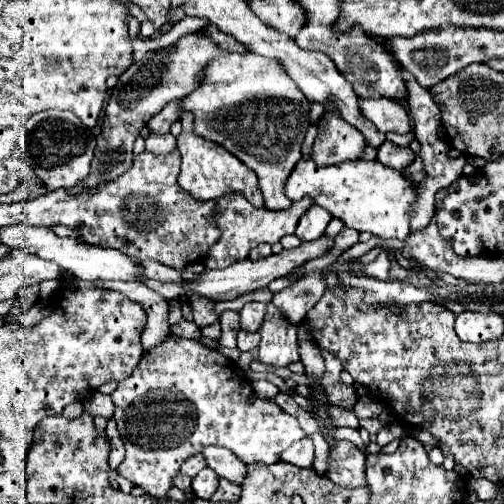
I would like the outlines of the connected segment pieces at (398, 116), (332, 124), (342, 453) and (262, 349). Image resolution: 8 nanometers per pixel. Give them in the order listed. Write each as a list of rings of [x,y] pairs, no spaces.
[[[358,99],[358,107],[364,119],[374,123],[374,127],[382,133],[408,133],[410,117],[406,109],[394,99]]]
[[[324,115],[312,147],[312,159],[316,165],[324,167],[332,163],[360,159],[364,149],[366,141],[356,127],[338,119],[338,115]]]
[[[336,441],[328,453],[326,477],[342,487],[362,487],[366,485],[364,453],[350,441]]]
[[[268,303],[266,319],[260,327],[260,345],[258,345],[258,359],[266,367],[290,367],[294,361],[300,359],[298,353],[298,327],[286,325],[286,319],[274,311]]]

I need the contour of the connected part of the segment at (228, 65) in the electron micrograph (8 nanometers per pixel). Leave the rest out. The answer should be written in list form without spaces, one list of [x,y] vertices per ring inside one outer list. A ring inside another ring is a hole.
[[[252,51],[214,59],[214,63],[206,67],[202,87],[182,99],[182,109],[194,113],[194,131],[198,135],[226,147],[244,165],[256,171],[268,209],[290,207],[292,201],[284,195],[284,185],[302,159],[300,147],[312,123],[310,101],[286,73],[282,61]]]

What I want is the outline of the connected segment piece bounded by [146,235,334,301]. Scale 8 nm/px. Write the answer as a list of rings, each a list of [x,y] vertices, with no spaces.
[[[322,237],[322,239],[316,239],[316,241],[310,241],[310,243],[302,243],[300,247],[296,249],[290,249],[290,251],[282,251],[278,255],[270,255],[266,259],[260,259],[260,261],[242,261],[242,263],[234,263],[230,265],[228,269],[218,269],[218,271],[212,271],[212,269],[206,269],[198,281],[186,281],[184,287],[178,285],[178,283],[162,283],[162,281],[152,281],[152,279],[146,279],[146,285],[150,289],[154,289],[156,293],[160,293],[164,299],[174,299],[174,297],[180,297],[184,293],[198,293],[198,295],[204,295],[208,299],[214,299],[214,301],[232,301],[244,293],[252,293],[256,289],[264,289],[268,287],[270,281],[278,279],[278,277],[284,277],[288,275],[292,269],[300,267],[302,263],[310,261],[310,259],[318,259],[322,257],[324,253],[328,253],[330,249],[334,249],[334,237]]]

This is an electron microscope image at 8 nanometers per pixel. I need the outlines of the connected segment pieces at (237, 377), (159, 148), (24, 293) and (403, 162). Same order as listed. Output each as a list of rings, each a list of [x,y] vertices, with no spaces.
[[[168,335],[162,343],[142,353],[140,363],[130,377],[122,379],[116,391],[110,395],[114,403],[114,419],[120,439],[126,447],[124,461],[118,467],[118,475],[126,477],[134,485],[142,487],[154,499],[166,499],[174,487],[174,477],[180,465],[202,451],[204,445],[220,445],[230,449],[244,463],[276,463],[280,453],[294,441],[306,437],[296,417],[284,413],[274,401],[260,401],[248,377],[242,369],[220,351],[202,345],[200,341]]]
[[[150,133],[146,137],[146,151],[168,153],[176,147],[176,137],[172,133]]]
[[[22,287],[22,291],[18,291],[18,297],[22,299],[22,307],[24,311],[28,311],[38,297],[38,287]]]
[[[386,141],[378,147],[378,161],[382,165],[388,165],[392,169],[402,171],[414,161],[414,153],[410,147],[398,147],[398,145]]]

